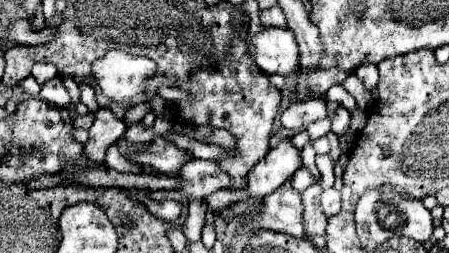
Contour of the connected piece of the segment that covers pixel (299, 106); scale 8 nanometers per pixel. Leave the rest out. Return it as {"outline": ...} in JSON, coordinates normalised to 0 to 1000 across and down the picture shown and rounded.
{"outline":[[[695,383],[682,399],[655,399],[628,462],[628,502],[668,510],[686,502],[699,478],[731,462],[731,399],[726,383]]]}

